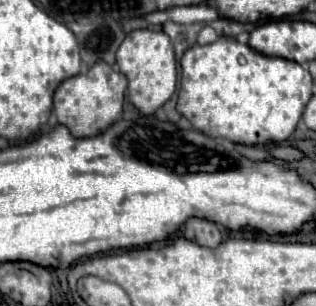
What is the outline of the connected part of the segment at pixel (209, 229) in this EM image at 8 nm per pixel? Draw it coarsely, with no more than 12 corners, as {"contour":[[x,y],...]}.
{"contour":[[188,219],[184,237],[202,247],[222,243],[216,223]]}

